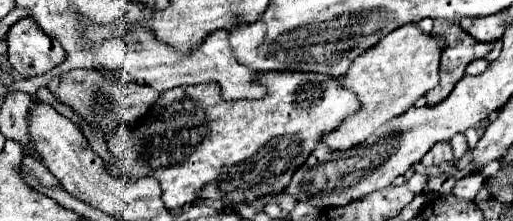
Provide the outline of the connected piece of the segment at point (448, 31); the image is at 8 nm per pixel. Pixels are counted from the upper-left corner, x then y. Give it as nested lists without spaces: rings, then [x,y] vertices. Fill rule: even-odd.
[[[441,19],[435,21],[433,33],[445,37],[445,49],[439,67],[441,81],[435,89],[425,93],[429,107],[437,105],[447,97],[447,93],[451,93],[455,83],[465,75],[465,67],[471,61],[485,57],[493,49],[493,43],[481,43],[473,39],[467,31],[461,29],[459,23],[453,21],[441,21]]]

